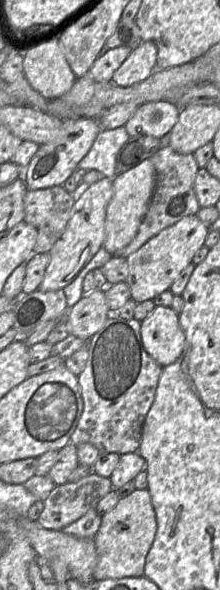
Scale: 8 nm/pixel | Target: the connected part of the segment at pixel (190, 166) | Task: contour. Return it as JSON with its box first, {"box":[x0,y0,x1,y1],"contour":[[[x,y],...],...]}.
{"box":[113,146,200,258],"contour":[[[164,146],[148,159],[151,159],[154,165],[156,181],[147,212],[134,239],[119,252],[119,255],[113,256],[127,258],[163,229],[186,216],[196,215],[200,209],[194,192],[194,180],[199,167],[193,154],[179,154],[170,146]]]}

